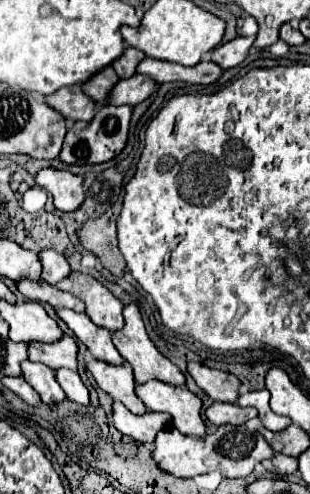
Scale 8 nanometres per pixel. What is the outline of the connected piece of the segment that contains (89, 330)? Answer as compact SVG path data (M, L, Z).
M68 308L56 310L56 312L68 324L68 328L78 336L78 340L92 352L94 358L108 362L108 364L114 364L114 366L124 364L124 358L114 348L112 336L108 330L102 330L100 326L90 322L90 318L86 314L78 314L78 312L68 310Z

